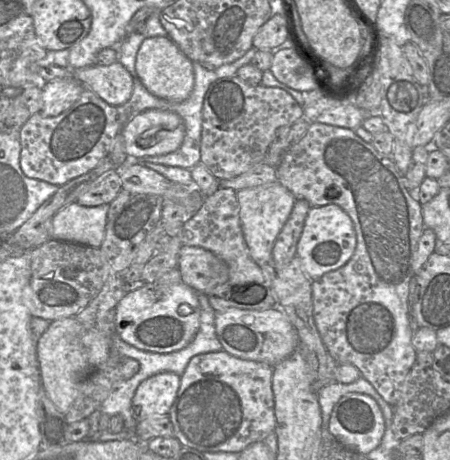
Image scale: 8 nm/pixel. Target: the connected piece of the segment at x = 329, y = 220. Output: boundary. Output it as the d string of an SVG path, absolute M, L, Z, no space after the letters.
M337 205L310 207L297 244L297 256L310 280L318 280L324 274L344 266L354 254L356 233L347 213Z

